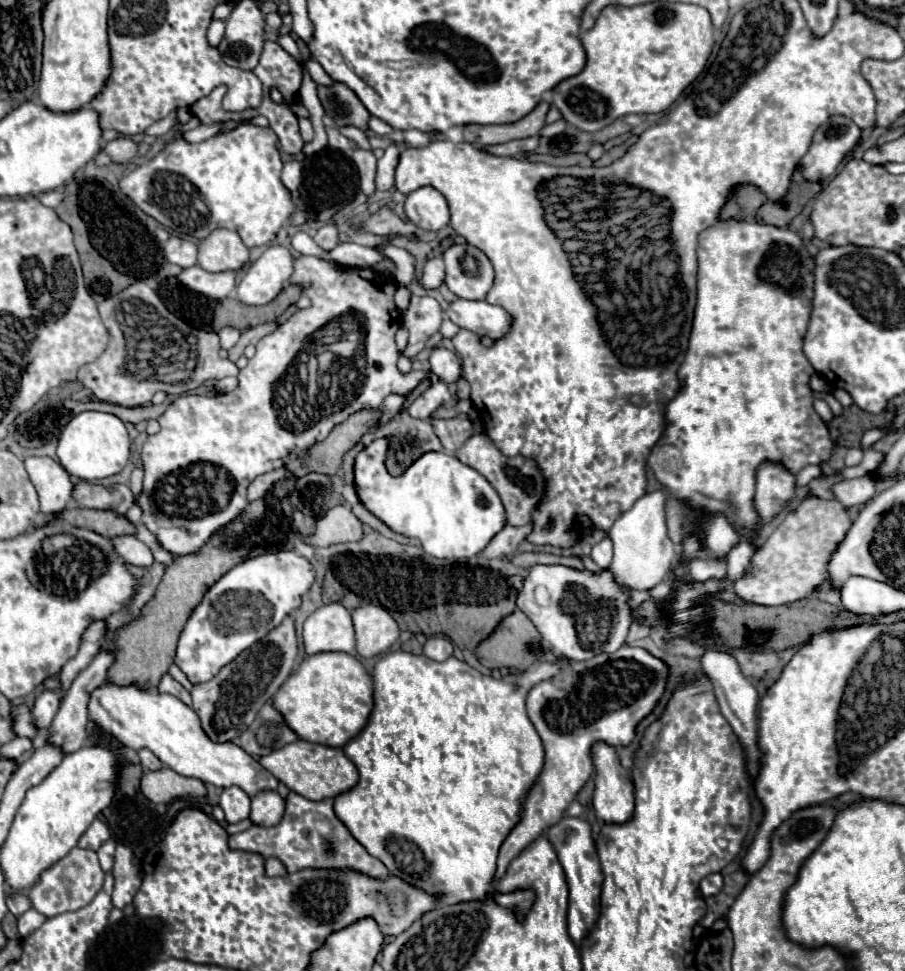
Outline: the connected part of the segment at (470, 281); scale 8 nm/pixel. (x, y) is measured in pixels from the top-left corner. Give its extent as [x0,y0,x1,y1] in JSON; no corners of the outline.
[443,244,493,300]

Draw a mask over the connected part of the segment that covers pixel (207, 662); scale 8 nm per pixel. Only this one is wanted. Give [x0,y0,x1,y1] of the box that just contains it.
[175,550,315,684]

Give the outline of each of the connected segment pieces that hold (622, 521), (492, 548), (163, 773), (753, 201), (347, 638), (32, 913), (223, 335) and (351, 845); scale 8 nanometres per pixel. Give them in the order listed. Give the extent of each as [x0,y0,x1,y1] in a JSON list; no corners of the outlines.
[[609,490,677,590],[483,524,531,558],[141,768,205,804],[721,186,767,220],[303,602,355,654],[19,910,47,936],[219,328,241,350],[229,792,389,878]]

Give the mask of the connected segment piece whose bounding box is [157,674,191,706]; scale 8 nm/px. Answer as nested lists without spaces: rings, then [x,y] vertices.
[[[165,674],[165,676],[161,678],[157,690],[159,690],[161,694],[173,694],[173,696],[177,696],[181,702],[185,702],[187,706],[191,706],[191,694],[189,694],[177,680],[173,680],[169,674]]]

